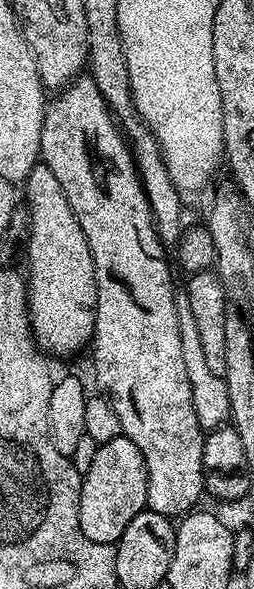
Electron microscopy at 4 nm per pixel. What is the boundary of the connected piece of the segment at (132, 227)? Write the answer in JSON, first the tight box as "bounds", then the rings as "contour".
{"bounds":[40,75,205,519],"contour":[[[82,75],[75,80],[69,82],[64,89],[60,90],[59,95],[48,102],[45,118],[43,119],[43,131],[41,132],[41,155],[40,160],[47,166],[51,167],[52,173],[55,174],[55,179],[59,179],[59,183],[63,187],[63,195],[67,195],[67,203],[71,203],[71,211],[75,211],[75,219],[79,219],[79,227],[83,227],[83,235],[87,235],[87,243],[91,247],[91,259],[93,260],[93,266],[95,267],[95,279],[97,280],[97,314],[95,315],[95,327],[93,328],[93,339],[91,342],[91,350],[93,349],[93,377],[97,380],[97,385],[102,394],[109,398],[111,407],[115,407],[115,415],[119,415],[119,423],[121,424],[121,431],[124,436],[131,439],[131,443],[135,443],[135,447],[139,447],[139,451],[143,451],[143,463],[147,463],[147,506],[152,512],[162,513],[164,517],[170,519],[180,518],[182,515],[190,512],[194,508],[193,505],[200,497],[203,497],[205,493],[205,476],[203,475],[203,443],[205,442],[205,433],[201,428],[199,419],[195,419],[195,407],[191,403],[191,382],[187,379],[187,367],[183,364],[183,350],[181,350],[179,344],[179,319],[177,318],[177,298],[175,296],[175,288],[173,289],[173,269],[169,266],[169,259],[171,263],[171,257],[165,254],[167,249],[166,242],[162,241],[161,237],[157,233],[157,225],[153,221],[153,212],[151,207],[147,203],[147,195],[143,191],[141,186],[141,177],[137,174],[137,164],[133,161],[133,151],[129,148],[129,142],[124,133],[121,132],[121,127],[117,123],[116,117],[113,116],[113,112],[107,107],[107,103],[103,99],[103,95],[99,91],[99,87],[93,81],[92,76]]]}

